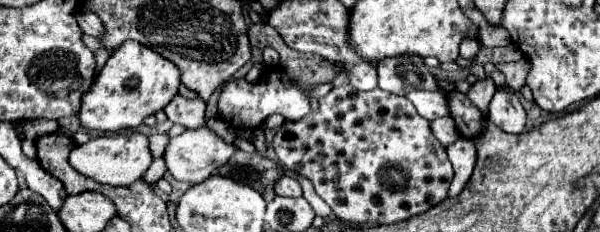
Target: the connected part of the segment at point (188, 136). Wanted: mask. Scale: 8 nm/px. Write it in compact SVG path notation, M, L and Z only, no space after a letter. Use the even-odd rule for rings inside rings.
M201 127L201 129L197 129L197 131L183 131L179 137L169 139L163 159L165 159L167 171L169 171L177 181L195 185L195 183L201 183L201 181L205 181L207 177L215 175L217 169L219 169L219 165L223 165L223 161L227 161L227 157L231 157L231 153L235 153L235 151L237 151L235 145L225 143L219 135L215 135L215 133L209 131L207 127Z

